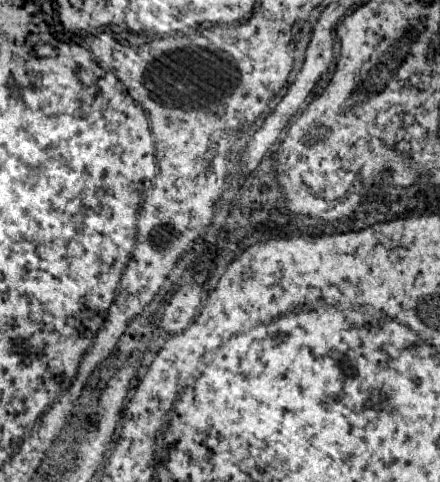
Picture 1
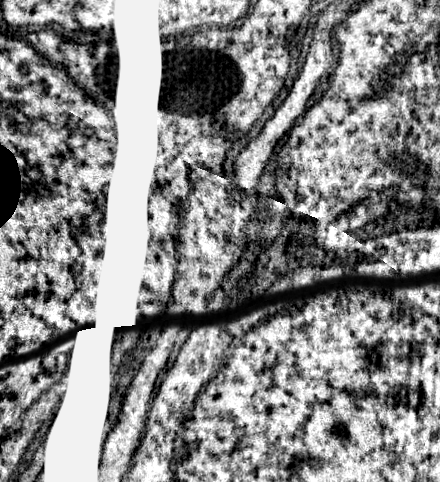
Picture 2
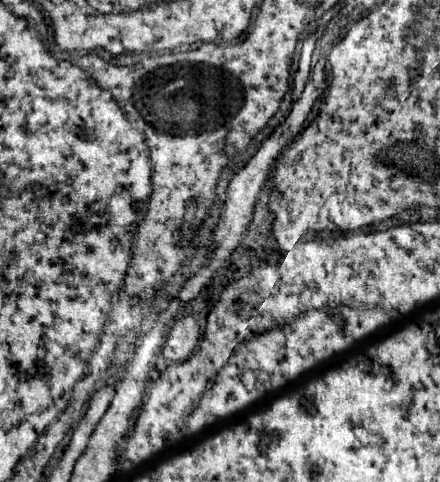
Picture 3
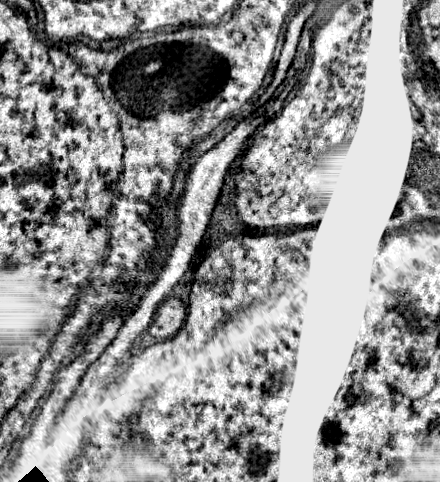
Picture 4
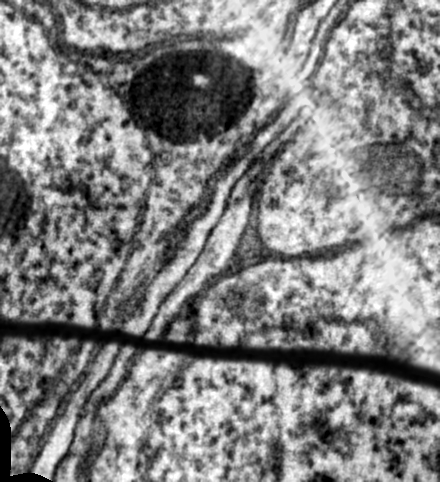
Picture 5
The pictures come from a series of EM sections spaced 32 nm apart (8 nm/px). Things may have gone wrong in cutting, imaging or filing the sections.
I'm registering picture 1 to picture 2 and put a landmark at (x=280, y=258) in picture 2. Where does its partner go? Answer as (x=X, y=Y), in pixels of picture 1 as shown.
(x=243, y=230)

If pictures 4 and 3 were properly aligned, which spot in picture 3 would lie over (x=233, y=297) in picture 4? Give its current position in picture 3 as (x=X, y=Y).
(x=280, y=302)

